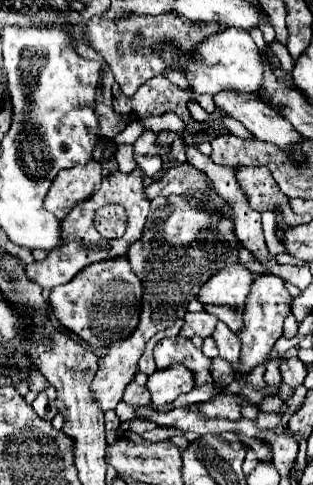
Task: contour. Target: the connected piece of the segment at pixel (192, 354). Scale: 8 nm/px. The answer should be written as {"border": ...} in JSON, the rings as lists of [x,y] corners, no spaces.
{"border":[[[180,335],[158,341],[154,347],[154,359],[158,369],[166,369],[170,365],[184,365],[186,369],[192,371],[196,387],[214,381],[210,373],[212,359],[206,357],[202,351],[198,351],[192,345],[192,341],[184,341],[184,337]]]}

